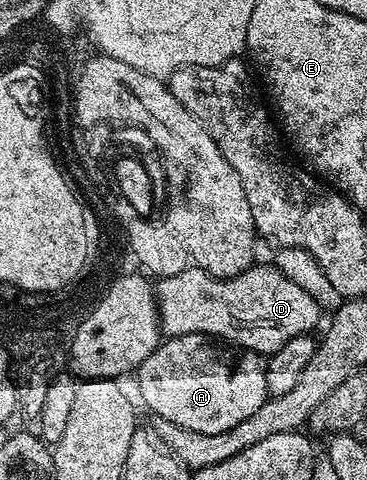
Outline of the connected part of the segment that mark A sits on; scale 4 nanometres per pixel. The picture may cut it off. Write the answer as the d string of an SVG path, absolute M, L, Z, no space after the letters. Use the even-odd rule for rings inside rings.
M184 334L163 339L158 348L152 350L148 358L144 358L136 370L137 376L138 392L142 395L143 402L155 412L153 415L157 419L184 426L184 430L196 430L200 434L224 434L224 430L240 426L240 422L244 422L244 418L249 418L251 414L256 414L256 410L260 410L268 398L263 357L256 352L223 346L209 336Z

